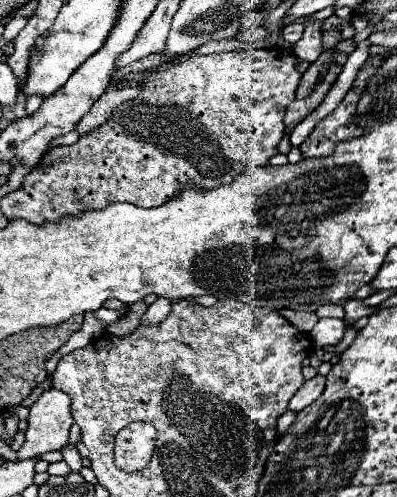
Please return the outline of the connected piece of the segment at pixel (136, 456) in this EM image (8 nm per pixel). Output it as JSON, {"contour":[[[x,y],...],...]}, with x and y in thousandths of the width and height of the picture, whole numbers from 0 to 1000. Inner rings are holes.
{"contour":[[[332,849],[292,873],[287,934],[312,950],[363,946],[393,901],[393,861],[373,849]]]}

